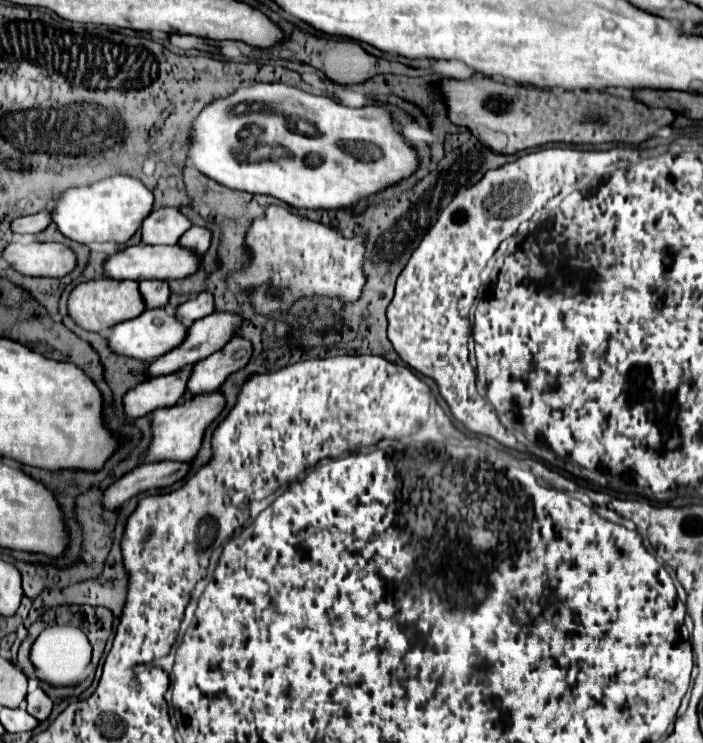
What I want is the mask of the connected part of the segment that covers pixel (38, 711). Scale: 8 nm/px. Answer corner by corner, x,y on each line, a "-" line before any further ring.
37,688
37,690
27,694
27,712
31,716
35,716
39,722
47,720
51,710
53,710
53,702
41,688

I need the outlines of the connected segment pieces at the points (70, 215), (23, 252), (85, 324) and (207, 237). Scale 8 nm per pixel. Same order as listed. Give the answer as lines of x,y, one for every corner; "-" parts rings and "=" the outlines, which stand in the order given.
111,176
85,188
69,188
51,202
53,222
63,236
79,244
115,240
125,244
153,210
153,194
141,180
131,176
=
11,242
3,250
3,258
25,276
63,278
77,266
75,252
69,246
51,242
35,242
35,244
=
99,278
91,282
79,284
69,296
69,314
71,318
89,332
107,332
111,326
133,320
145,310
145,300
139,292
139,284
135,280
113,280
113,278
=
191,226
179,240
181,246
195,250
197,254
205,254
211,246
211,230
201,226

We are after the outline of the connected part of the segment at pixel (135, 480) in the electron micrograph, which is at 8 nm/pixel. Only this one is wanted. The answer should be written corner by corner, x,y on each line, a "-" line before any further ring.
163,460
155,464
143,464
135,468
133,472
125,474
121,480
117,480
113,486
107,488
103,504
107,508
119,508
129,498
151,490
151,488
167,488
181,478
187,476
191,470
189,462
175,462
175,460

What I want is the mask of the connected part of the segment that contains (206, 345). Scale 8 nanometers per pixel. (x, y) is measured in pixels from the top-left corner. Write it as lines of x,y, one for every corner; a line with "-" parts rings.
213,312
207,318
201,318
197,322
193,322
193,326
187,332
187,338
181,346
177,346
175,350
167,352
165,356
157,358
155,362
149,364
149,374
151,376
161,376
161,374
173,374
185,366
193,366
199,360
205,360
207,356
211,356
213,352
217,352
219,348
223,348
239,330
241,326
241,316
239,314
231,314
231,312

